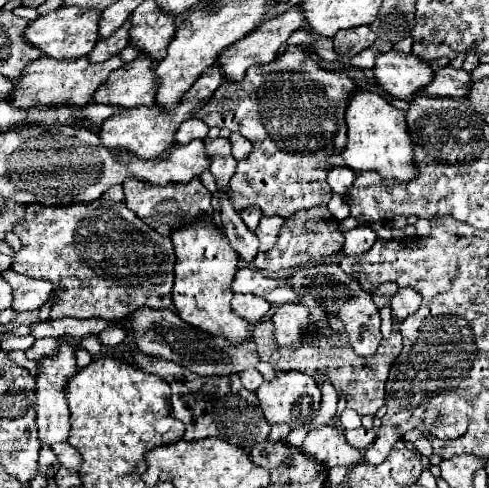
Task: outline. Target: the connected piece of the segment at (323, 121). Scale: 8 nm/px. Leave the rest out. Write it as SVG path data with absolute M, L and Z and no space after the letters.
M290 48L290 50L286 50L286 52L280 54L270 66L256 66L256 68L250 68L250 70L246 72L246 76L244 76L242 82L222 82L222 84L218 86L218 90L214 92L214 96L204 104L204 110L198 110L194 116L200 118L202 122L206 122L208 126L218 126L218 128L228 128L228 130L232 130L232 132L240 132L242 136L246 136L246 138L254 144L254 150L250 152L250 156L248 156L244 162L238 162L236 172L234 172L234 176L232 176L230 182L228 182L226 194L230 196L234 210L240 212L240 210L244 210L244 208L248 208L248 206L254 204L254 206L258 206L258 208L262 210L264 216L282 216L282 218L286 218L288 214L294 214L296 210L304 210L304 208L328 204L330 198L332 198L332 190L330 190L330 186L328 186L328 182L326 182L326 176L328 176L328 172L334 168L334 164L330 164L330 162L326 160L326 156L328 156L328 154L334 154L334 152L340 154L340 152L344 150L344 146L346 146L346 132L348 132L348 128L346 128L344 116L346 116L346 108L348 108L348 98L350 98L350 94L352 94L354 90L356 90L354 82L352 82L344 72L328 72L328 70L322 70L320 64L316 62L316 58L308 56L308 54L306 54L304 50L300 50L300 48Z

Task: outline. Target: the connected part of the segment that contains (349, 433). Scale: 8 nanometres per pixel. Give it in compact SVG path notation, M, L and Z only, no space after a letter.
M356 428L356 430L346 430L346 440L348 444L352 444L354 448L358 450L366 450L374 438L376 438L376 432L374 430L364 430L364 428Z

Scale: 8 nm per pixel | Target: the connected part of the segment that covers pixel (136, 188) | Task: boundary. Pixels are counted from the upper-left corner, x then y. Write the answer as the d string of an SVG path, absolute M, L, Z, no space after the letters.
M128 178L122 184L124 188L124 202L126 206L148 226L152 226L156 232L170 236L176 228L202 218L204 214L212 216L212 206L210 206L210 198L212 194L204 188L204 184L196 178L192 182L188 182L188 186L152 186L152 184L144 184L142 180L136 178Z

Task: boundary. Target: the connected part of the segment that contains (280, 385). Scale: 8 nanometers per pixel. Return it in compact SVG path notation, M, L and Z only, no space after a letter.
M282 372L274 380L262 382L260 390L256 390L256 396L260 400L264 418L270 424L284 422L292 428L308 426L320 408L320 388L314 382L314 378L308 378L308 374L302 374L302 372Z

